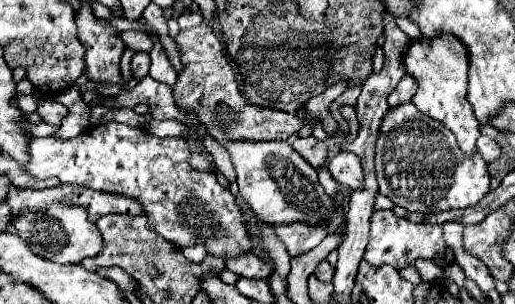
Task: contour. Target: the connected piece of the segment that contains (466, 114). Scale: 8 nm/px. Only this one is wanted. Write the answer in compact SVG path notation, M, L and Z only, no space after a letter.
M440 35L434 41L422 37L410 43L404 63L406 63L406 71L420 85L418 97L414 97L414 105L418 107L418 111L426 113L428 117L440 121L446 129L450 129L456 135L458 145L466 153L466 157L474 157L478 153L476 139L480 137L480 125L478 121L474 121L474 111L466 101L468 63L470 63L466 45L454 35Z

